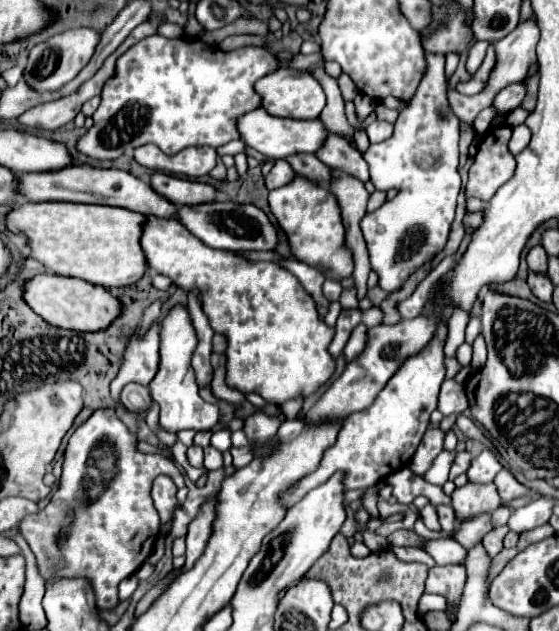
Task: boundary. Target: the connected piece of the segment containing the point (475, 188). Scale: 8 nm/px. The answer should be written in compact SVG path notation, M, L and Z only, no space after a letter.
M500 127L498 131L488 131L484 135L470 169L466 197L490 201L492 195L512 177L516 161L514 155L510 155L508 151L510 137L510 127Z

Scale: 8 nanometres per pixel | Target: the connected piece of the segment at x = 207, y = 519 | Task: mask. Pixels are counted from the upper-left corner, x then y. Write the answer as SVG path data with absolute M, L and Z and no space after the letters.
M216 499L204 503L198 517L190 523L190 529L186 535L186 565L182 567L184 571L188 571L188 567L192 567L194 561L202 555L202 551L210 539L214 515L216 515Z

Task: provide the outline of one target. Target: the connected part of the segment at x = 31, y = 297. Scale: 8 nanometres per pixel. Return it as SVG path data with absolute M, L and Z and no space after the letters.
M40 273L28 279L22 287L22 299L46 323L60 327L60 329L72 329L72 331L82 331L82 333L106 329L120 311L118 301L106 289L86 283L82 279L60 277L60 275L50 275L50 273Z

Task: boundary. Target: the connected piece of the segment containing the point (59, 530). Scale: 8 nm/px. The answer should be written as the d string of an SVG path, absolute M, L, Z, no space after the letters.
M114 407L96 409L68 441L60 489L54 491L50 505L20 523L20 533L40 563L74 561L74 577L90 579L98 609L120 603L120 581L134 575L154 551L160 517L150 497L152 481L164 473L177 488L185 487L184 476L170 459L144 455L136 445L136 435L116 417Z

